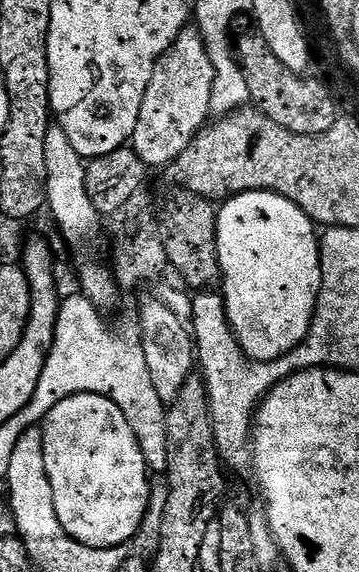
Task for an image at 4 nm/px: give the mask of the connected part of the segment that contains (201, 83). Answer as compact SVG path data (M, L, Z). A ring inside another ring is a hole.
M187 26L171 42L171 46L157 59L151 82L147 82L147 94L143 94L143 106L139 110L139 122L135 122L131 147L145 163L146 169L164 169L173 164L191 146L191 142L211 116L211 86L215 80L211 58L195 26Z

